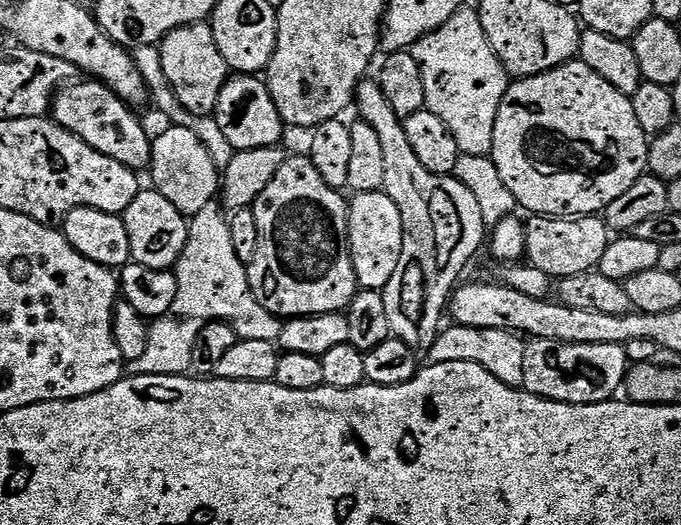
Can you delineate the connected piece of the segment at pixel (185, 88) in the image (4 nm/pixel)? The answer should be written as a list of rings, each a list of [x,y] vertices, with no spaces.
[[[188,22],[182,28],[171,29],[165,35],[168,37],[159,41],[160,69],[164,71],[164,79],[172,87],[178,103],[193,117],[208,118],[216,111],[218,98],[230,79],[230,69],[214,42],[211,27],[204,22],[196,23],[200,24]]]

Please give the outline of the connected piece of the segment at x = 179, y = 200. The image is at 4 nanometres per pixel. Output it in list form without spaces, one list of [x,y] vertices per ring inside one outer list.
[[[169,125],[168,129],[152,141],[151,162],[148,174],[152,178],[153,189],[180,213],[193,217],[213,203],[213,196],[220,190],[220,174],[212,158],[211,149],[201,140],[193,127],[187,125]]]

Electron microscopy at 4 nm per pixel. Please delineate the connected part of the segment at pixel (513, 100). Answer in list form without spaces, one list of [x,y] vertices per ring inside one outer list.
[[[573,58],[566,64],[559,64],[549,72],[543,72],[537,76],[526,76],[509,83],[506,94],[502,98],[502,106],[498,106],[498,118],[494,122],[494,138],[492,139],[492,154],[490,159],[497,168],[502,182],[509,188],[510,194],[515,198],[517,205],[521,209],[532,212],[536,216],[562,216],[565,218],[575,218],[578,216],[595,216],[603,213],[605,208],[614,202],[621,194],[626,194],[634,182],[638,182],[640,176],[648,172],[648,146],[650,138],[638,126],[638,117],[634,114],[634,106],[629,97],[623,96],[606,78],[594,74],[590,66],[586,66],[584,61],[579,58]]]

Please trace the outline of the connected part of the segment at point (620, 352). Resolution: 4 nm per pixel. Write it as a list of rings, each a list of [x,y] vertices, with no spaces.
[[[533,339],[524,349],[524,387],[531,396],[563,404],[607,404],[624,386],[629,349],[623,344],[571,344]]]

